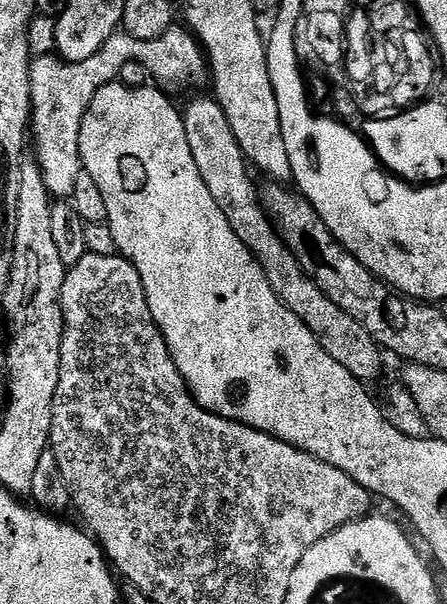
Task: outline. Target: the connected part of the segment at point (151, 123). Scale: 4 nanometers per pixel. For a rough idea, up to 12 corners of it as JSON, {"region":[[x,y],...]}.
{"region":[[157,87],[78,126],[202,409],[402,509],[419,442],[279,301]]}

